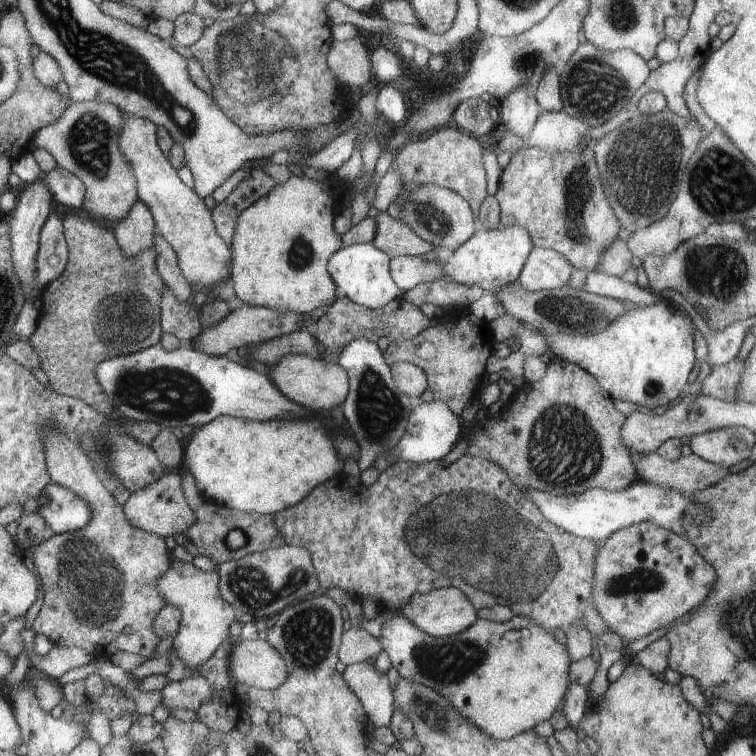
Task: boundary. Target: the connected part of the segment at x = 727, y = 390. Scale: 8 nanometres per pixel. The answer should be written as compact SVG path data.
M737 358L721 366L711 366L709 376L705 376L701 382L699 396L711 396L715 400L725 400L725 402L737 402L735 400L737 382L743 370L745 370L745 364L743 360L737 360Z

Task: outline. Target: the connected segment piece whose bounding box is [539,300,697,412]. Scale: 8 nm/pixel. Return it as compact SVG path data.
M661 300L653 306L629 306L621 316L593 334L539 334L549 344L553 358L585 370L609 398L661 412L671 400L685 394L687 378L697 362L693 330L691 318L679 304Z

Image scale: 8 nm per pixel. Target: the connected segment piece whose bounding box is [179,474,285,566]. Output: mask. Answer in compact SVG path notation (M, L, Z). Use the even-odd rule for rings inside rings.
M185 474L181 478L181 492L183 492L183 498L187 502L187 506L191 508L193 514L197 514L197 522L193 522L193 526L189 526L189 530L185 530L185 536L187 540L197 548L197 554L199 556L205 556L209 558L215 566L223 564L223 562L229 562L229 560L239 560L247 554L253 554L253 552L263 552L263 550L269 550L269 548L279 548L279 546L285 546L283 542L283 536L277 532L275 524L273 524L273 516L267 516L267 514L247 514L247 512L233 512L229 508L223 508L223 506L217 506L215 502L211 500L205 500L203 494L199 494L191 474ZM231 530L241 530L243 536L245 536L245 546L239 548L239 550L229 550L227 548L227 534Z

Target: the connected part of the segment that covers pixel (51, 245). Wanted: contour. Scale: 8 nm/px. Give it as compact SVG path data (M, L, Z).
M49 214L41 230L39 254L37 254L37 286L41 292L53 282L61 278L69 266L69 242L65 240L65 230L61 230L61 218L57 214Z

